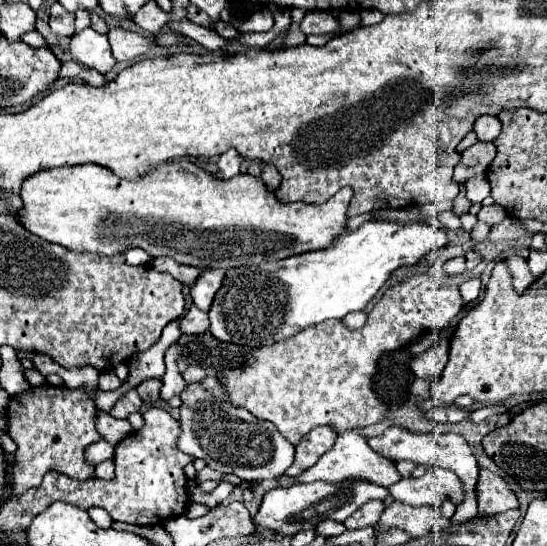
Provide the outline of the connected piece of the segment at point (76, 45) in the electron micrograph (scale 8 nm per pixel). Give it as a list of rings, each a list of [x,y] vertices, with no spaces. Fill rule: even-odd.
[[[86,28],[80,34],[72,36],[70,52],[80,64],[84,64],[88,68],[94,68],[100,74],[110,72],[116,64],[116,60],[112,56],[112,50],[110,50],[108,36],[98,34],[92,28]]]

